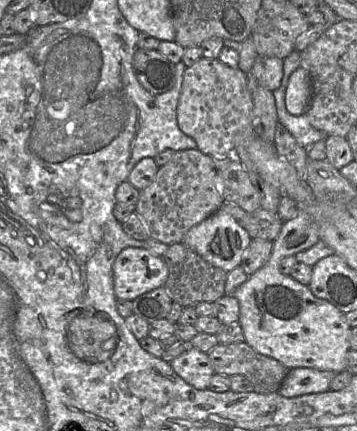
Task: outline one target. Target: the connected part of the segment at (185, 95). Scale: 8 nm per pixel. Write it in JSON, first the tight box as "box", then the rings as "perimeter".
{"box":[177,57,253,156],"perimeter":[[[201,57],[193,65],[186,67],[182,90],[177,106],[179,129],[195,140],[197,149],[209,156],[233,156],[236,136],[246,129],[252,119],[253,95],[248,89],[247,74],[216,59]]]}

